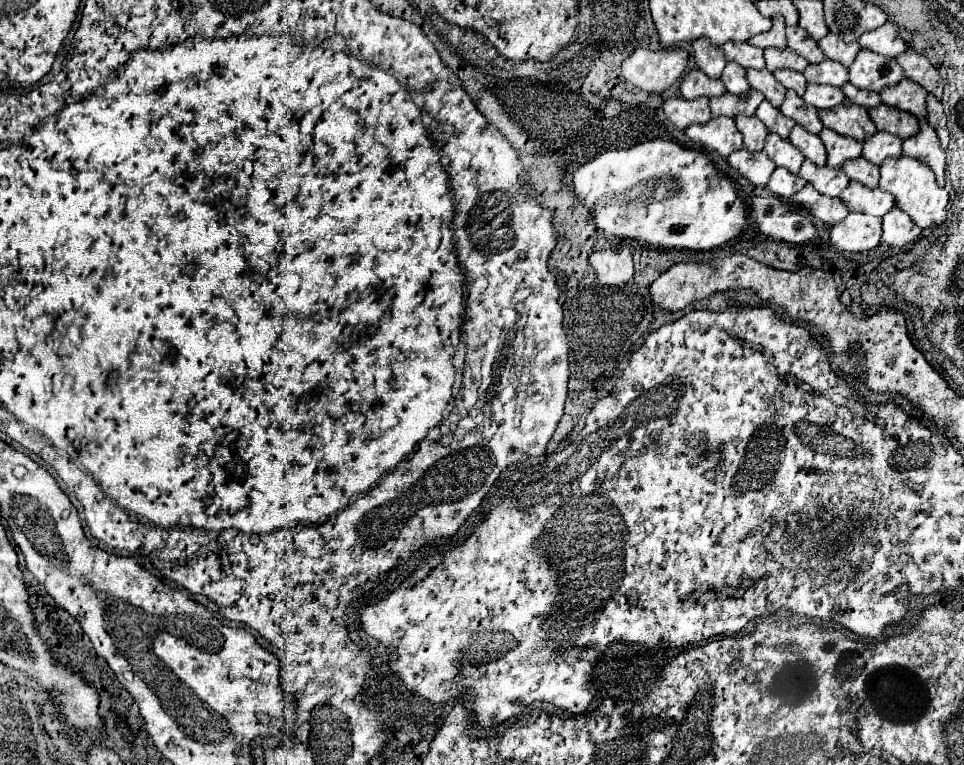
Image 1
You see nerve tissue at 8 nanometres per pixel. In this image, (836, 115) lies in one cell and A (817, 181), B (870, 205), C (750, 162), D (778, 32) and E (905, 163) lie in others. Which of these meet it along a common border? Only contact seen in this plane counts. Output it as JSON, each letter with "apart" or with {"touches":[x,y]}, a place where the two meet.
{"A":"apart","B":"apart","C":"apart","D":"apart","E":"apart"}

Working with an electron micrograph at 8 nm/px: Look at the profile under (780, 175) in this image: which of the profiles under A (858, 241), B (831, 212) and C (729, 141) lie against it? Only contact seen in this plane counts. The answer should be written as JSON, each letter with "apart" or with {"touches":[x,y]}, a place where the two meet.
{"A":"apart","B":{"touches":[797,192]},"C":"apart"}

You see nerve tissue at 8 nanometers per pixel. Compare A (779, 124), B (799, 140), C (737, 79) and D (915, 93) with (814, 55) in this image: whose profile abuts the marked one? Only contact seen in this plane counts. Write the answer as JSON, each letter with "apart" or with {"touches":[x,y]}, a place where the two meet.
{"A":"apart","B":"apart","C":"apart","D":"apart"}

